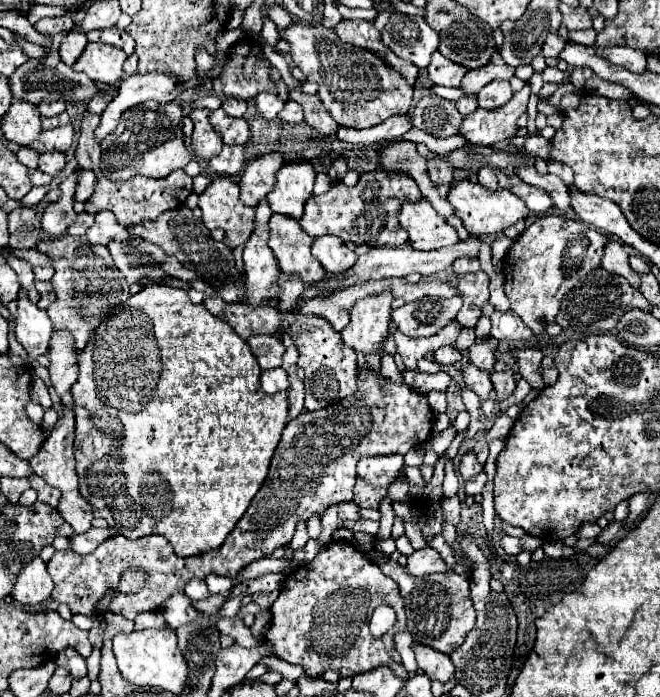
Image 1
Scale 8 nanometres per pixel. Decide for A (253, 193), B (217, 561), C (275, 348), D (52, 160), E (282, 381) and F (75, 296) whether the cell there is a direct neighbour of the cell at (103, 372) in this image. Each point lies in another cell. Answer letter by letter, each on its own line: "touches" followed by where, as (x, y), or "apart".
A: apart
B: touches (234, 525)
C: touches (253, 354)
D: apart
E: touches (268, 392)
F: touches (102, 322)

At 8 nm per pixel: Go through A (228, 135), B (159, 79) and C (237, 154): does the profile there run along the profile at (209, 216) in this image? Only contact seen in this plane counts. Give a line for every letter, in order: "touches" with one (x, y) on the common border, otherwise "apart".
A: apart
B: apart
C: touches (226, 176)

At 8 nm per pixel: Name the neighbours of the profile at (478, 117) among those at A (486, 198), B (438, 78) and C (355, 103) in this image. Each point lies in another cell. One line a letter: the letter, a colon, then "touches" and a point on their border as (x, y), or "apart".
A: apart
B: apart
C: apart

